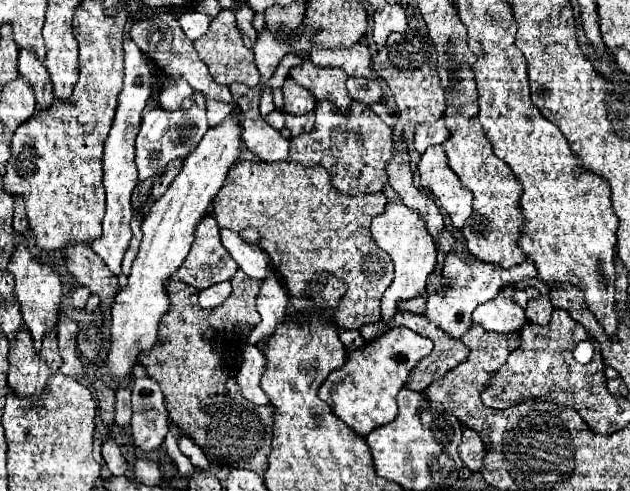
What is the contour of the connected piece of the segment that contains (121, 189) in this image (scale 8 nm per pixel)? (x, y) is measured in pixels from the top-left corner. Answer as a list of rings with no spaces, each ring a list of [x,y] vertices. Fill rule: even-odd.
[[[125,39],[123,47],[125,47],[125,81],[123,81],[123,89],[117,99],[117,111],[115,111],[115,119],[113,119],[111,131],[105,141],[105,155],[103,155],[103,185],[105,185],[105,195],[107,195],[107,213],[101,223],[103,235],[99,239],[91,241],[93,251],[107,263],[107,267],[115,275],[121,273],[123,253],[127,251],[127,245],[131,239],[131,227],[129,227],[129,219],[133,213],[131,211],[131,191],[135,189],[135,185],[139,181],[137,167],[135,167],[135,137],[139,133],[141,113],[155,87],[155,77],[149,69],[149,63],[147,63],[147,57],[143,55],[143,51],[131,39]]]

